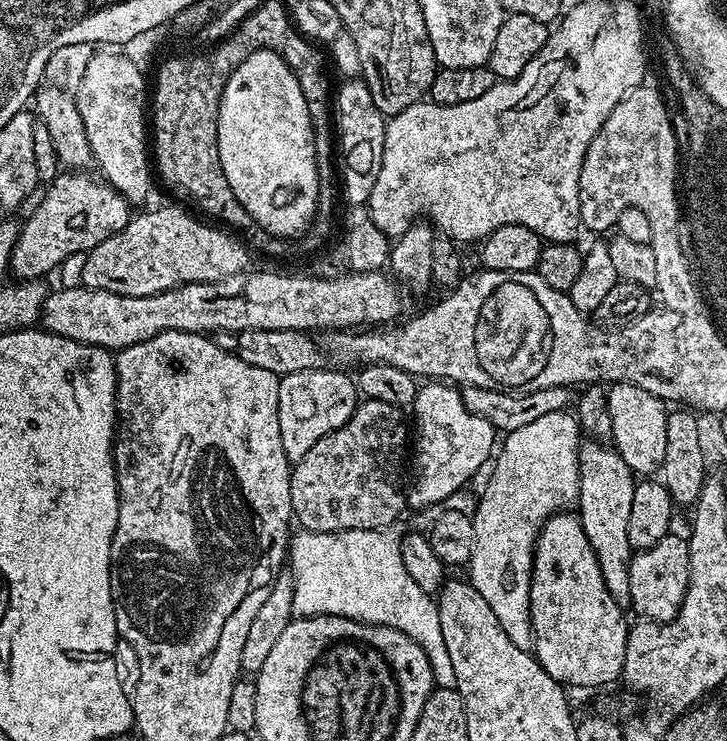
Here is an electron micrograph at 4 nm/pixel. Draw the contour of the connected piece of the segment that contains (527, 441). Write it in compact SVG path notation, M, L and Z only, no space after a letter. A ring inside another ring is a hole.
M568 410L542 414L542 418L507 433L495 453L492 477L484 493L479 493L476 512L471 516L472 538L470 555L466 560L468 572L472 575L469 576L470 582L478 594L490 602L494 618L498 618L502 630L506 630L506 638L525 650L533 647L529 592L536 538L548 519L567 509L567 504L577 503L581 443L581 426L577 417Z

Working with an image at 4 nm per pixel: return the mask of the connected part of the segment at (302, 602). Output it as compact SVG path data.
M300 530L290 540L292 611L297 617L345 616L364 624L377 624L406 634L426 654L437 688L455 688L454 666L442 639L436 601L427 596L425 585L406 574L400 540L387 531L309 532Z

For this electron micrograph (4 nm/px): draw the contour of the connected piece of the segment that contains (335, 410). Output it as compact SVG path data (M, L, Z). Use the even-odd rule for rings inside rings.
M328 371L295 372L280 377L278 430L282 434L282 450L286 450L286 458L290 462L306 458L314 442L338 430L354 414L358 403L358 389L353 377Z

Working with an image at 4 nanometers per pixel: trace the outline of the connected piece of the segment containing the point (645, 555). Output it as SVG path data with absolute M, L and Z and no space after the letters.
M669 534L661 538L657 544L649 548L641 548L630 562L630 608L637 612L637 617L654 620L664 624L678 614L688 589L688 541L683 535Z

